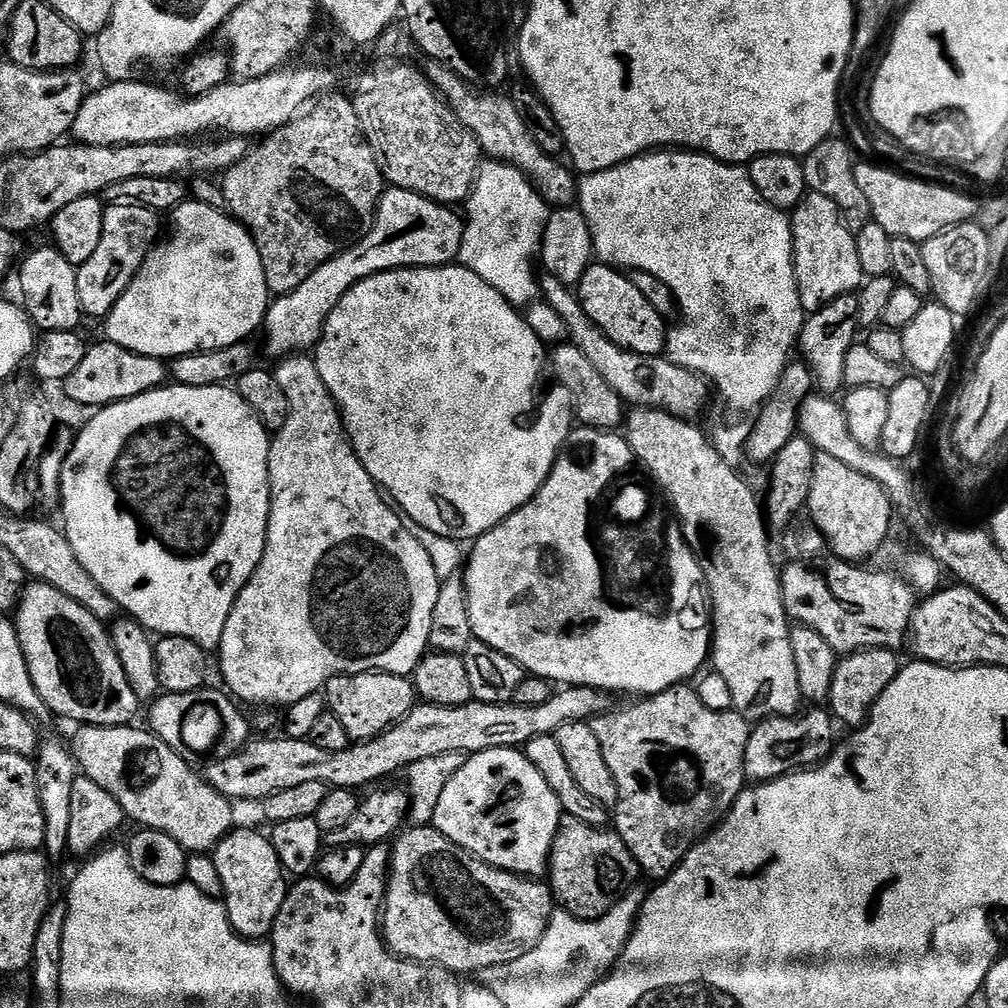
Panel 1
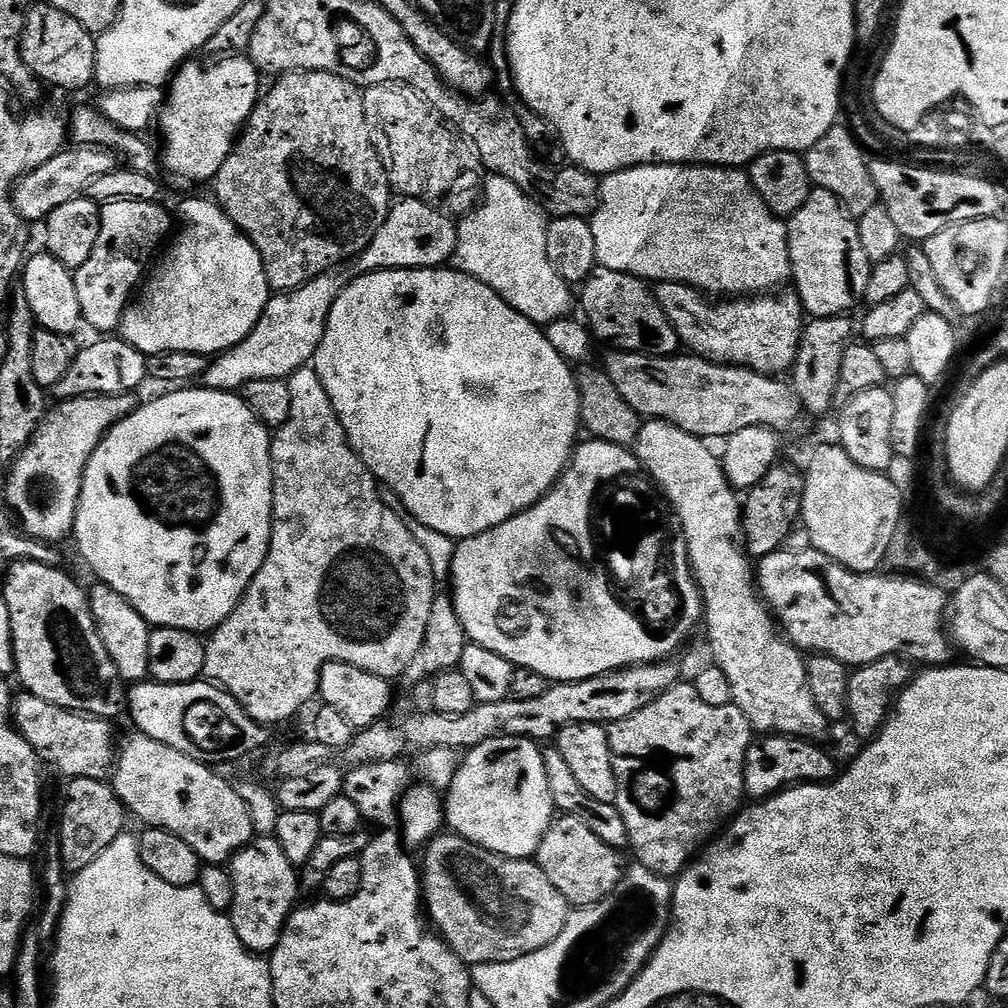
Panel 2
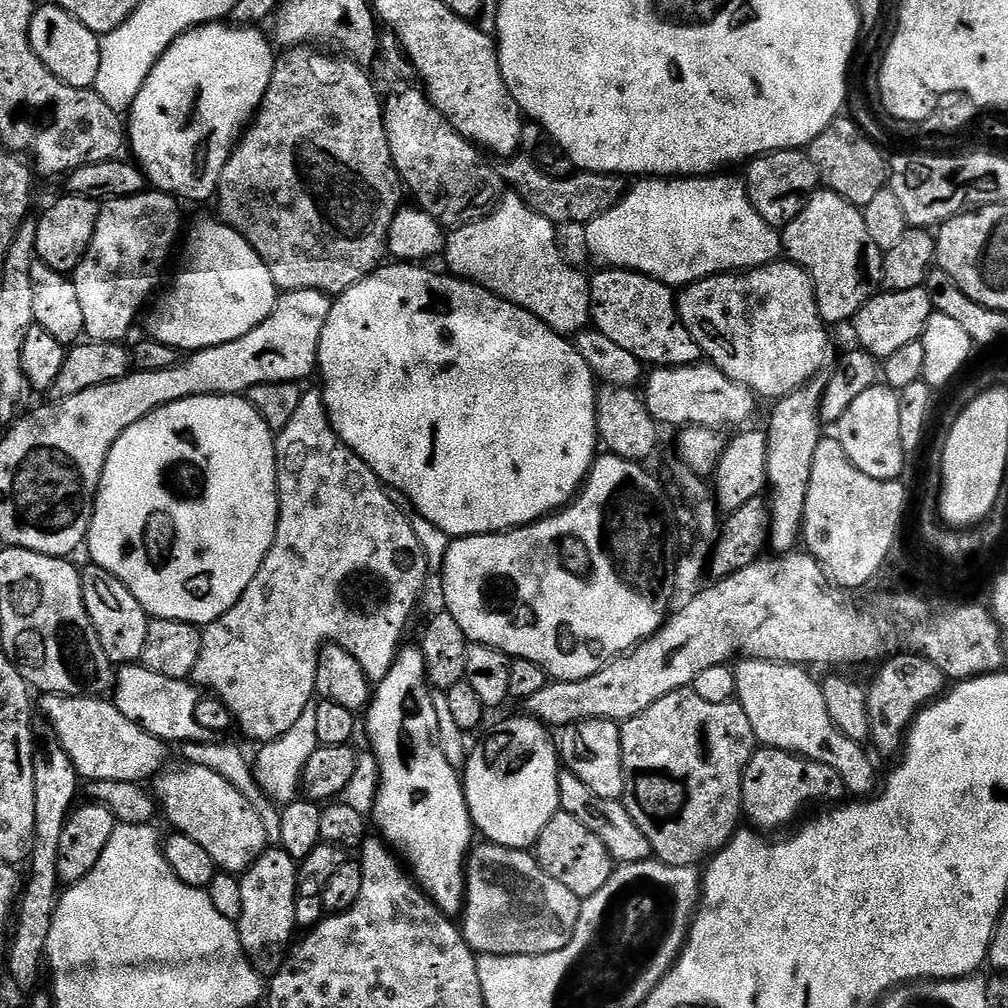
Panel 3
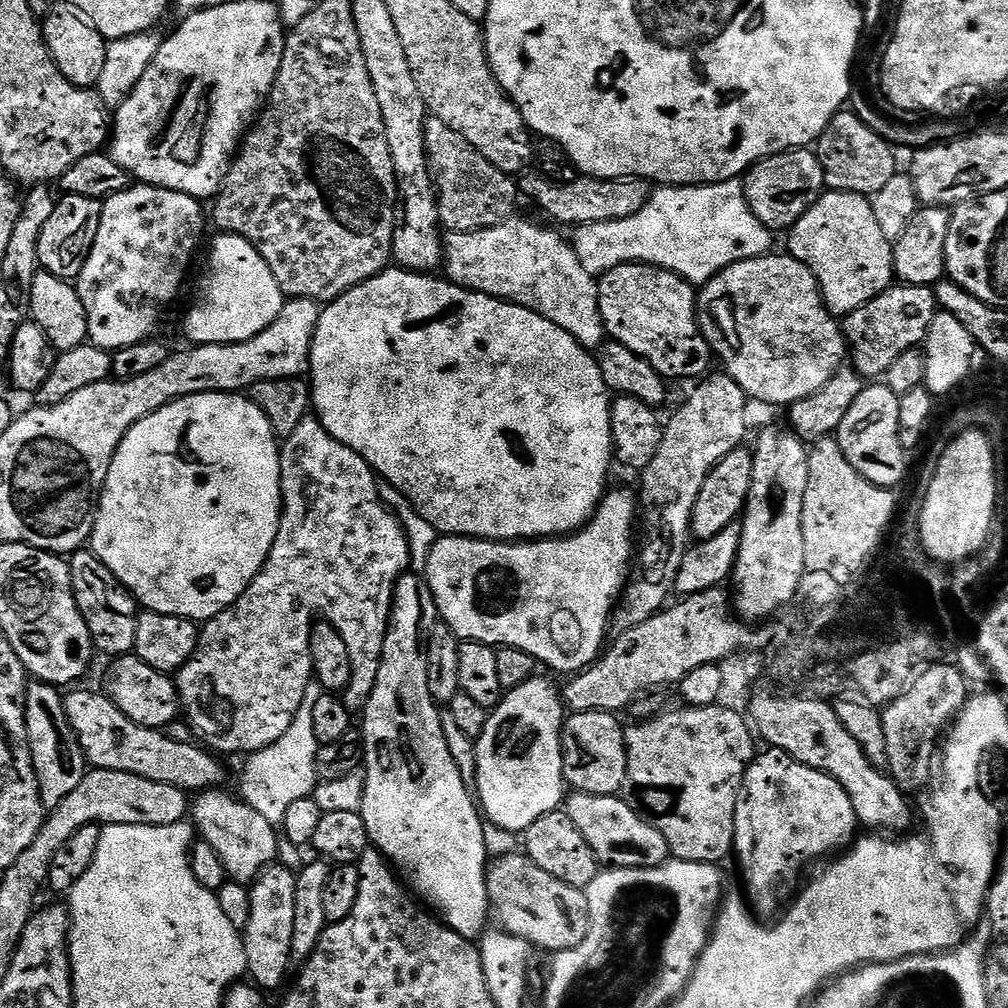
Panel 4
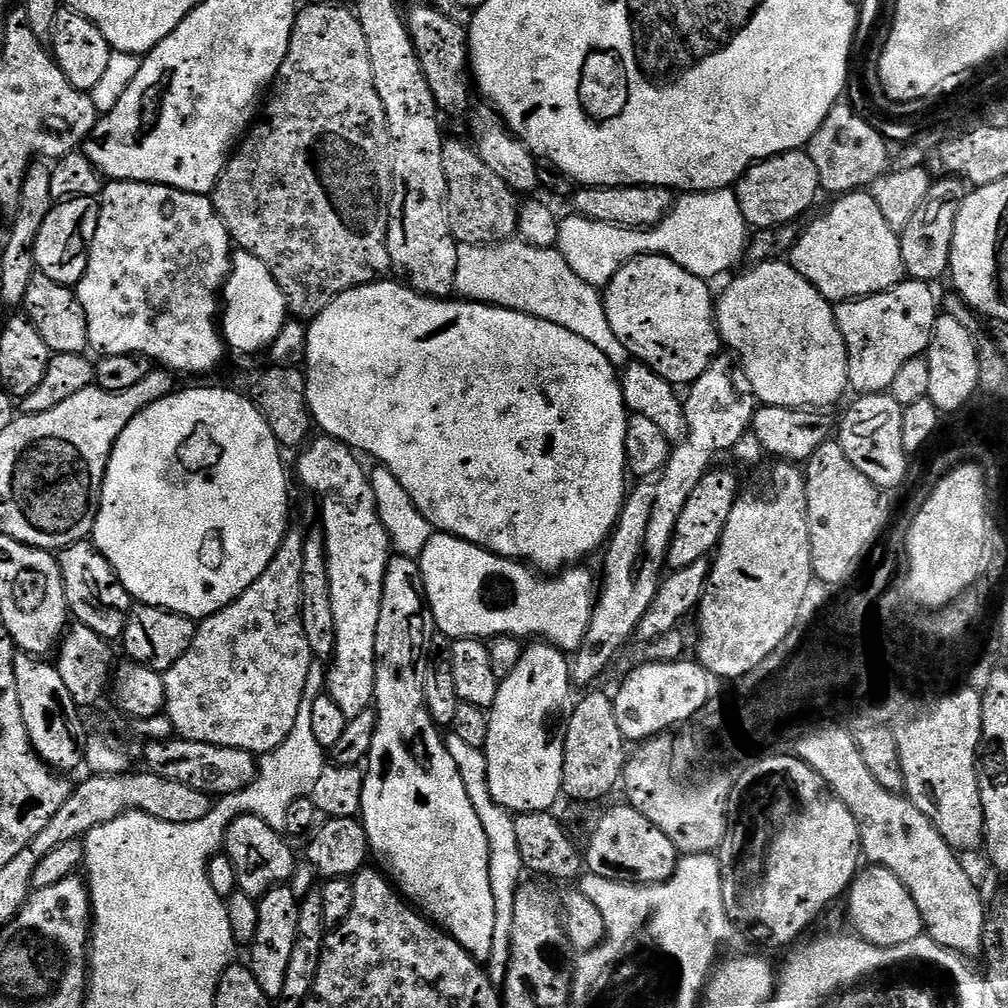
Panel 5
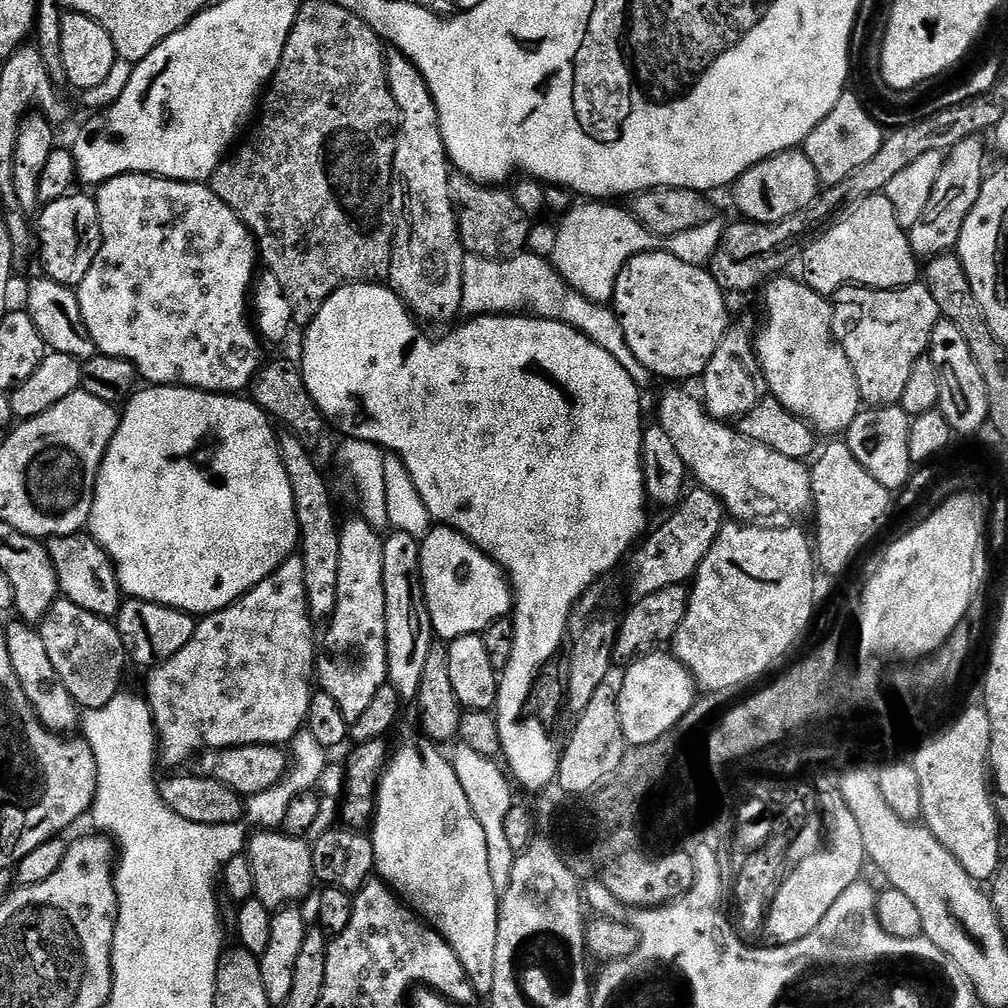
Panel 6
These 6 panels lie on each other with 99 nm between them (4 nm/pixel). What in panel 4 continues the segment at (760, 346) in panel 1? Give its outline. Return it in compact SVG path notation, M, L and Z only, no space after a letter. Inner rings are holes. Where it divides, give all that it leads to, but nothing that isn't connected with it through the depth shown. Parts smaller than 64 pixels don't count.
M739 179L723 180L717 184L685 184L683 186L660 186L653 191L652 197L630 218L614 222L581 224L575 229L574 247L578 262L594 277L614 270L614 266L623 264L653 264L656 268L665 268L678 274L693 286L703 286L734 262L758 258L769 251L773 233L758 218L746 202L743 183Z

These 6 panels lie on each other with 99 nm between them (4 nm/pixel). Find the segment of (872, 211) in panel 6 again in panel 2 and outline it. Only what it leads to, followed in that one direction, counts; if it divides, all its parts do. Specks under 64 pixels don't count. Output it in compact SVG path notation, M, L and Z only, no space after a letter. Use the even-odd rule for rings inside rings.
M816 188L810 198L794 215L787 217L788 249L792 263L791 279L796 280L794 290L800 298L805 313L809 317L843 316L851 313L856 303L861 303L866 294L866 282L872 277L872 260L866 256L866 249L862 246L862 238L858 236L856 220L850 215L847 208L841 204L839 198L826 190Z

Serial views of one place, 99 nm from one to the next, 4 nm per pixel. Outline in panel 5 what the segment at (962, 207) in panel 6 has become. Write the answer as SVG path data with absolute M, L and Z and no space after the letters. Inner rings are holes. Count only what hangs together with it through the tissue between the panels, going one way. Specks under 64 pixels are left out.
M944 178L933 183L926 202L910 218L910 222L899 233L900 249L905 273L914 280L936 282L940 275L949 271L952 263L952 243L954 242L954 226L960 213L960 207L968 197L970 188L963 179Z

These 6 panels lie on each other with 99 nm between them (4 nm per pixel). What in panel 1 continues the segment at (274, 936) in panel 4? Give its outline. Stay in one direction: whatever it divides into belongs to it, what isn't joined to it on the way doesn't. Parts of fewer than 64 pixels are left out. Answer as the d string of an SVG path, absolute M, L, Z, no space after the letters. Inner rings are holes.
M233 827L210 855L214 866L218 866L218 878L222 878L222 903L228 912L230 926L245 940L260 942L272 935L274 918L278 918L278 910L282 910L290 880L282 862L278 862L278 854L274 854L271 839L265 833L263 836L252 828L240 827Z

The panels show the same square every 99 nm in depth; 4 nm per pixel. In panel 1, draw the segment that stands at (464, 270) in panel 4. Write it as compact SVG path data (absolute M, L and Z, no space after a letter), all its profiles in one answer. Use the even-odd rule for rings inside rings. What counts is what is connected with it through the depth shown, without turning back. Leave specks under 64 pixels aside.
M485 159L480 165L480 172L476 175L476 185L472 187L472 195L466 201L466 223L464 237L458 257L459 267L469 268L486 286L494 286L502 298L517 310L527 309L528 305L537 303L541 299L540 282L538 279L538 253L543 241L550 205L536 192L536 187L528 177L523 176L513 164L503 164L500 160Z

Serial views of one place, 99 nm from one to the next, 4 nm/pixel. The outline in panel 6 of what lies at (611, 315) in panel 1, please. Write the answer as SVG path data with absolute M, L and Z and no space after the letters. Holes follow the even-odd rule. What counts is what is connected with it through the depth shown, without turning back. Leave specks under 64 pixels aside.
M653 250L630 258L626 266L622 266L610 304L620 320L630 350L634 350L634 358L638 358L653 377L665 376L668 382L688 382L684 380L703 377L710 358L714 358L714 350L718 350L718 342L722 342L730 326L724 296L725 289L707 267L682 262L680 256L667 250Z

